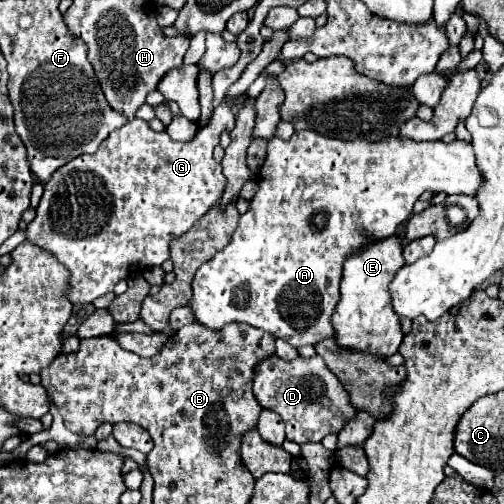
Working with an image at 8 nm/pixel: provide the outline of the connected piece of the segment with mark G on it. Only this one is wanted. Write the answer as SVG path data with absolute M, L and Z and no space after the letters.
M247 93L237 99L225 97L221 105L215 107L209 125L199 129L187 143L169 139L165 131L153 131L143 119L133 119L113 131L113 135L101 143L97 153L79 155L53 173L51 181L45 183L45 193L37 205L37 217L27 225L27 241L45 247L57 255L59 263L69 267L71 303L91 303L113 291L117 281L153 265L161 265L169 259L171 241L189 231L221 199L225 191L225 175L221 165L213 159L213 147L219 143L219 135L235 125L233 107L241 105L245 97Z

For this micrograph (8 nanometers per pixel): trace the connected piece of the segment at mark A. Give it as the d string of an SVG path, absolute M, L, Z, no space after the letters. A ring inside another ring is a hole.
M297 131L293 133L291 139L283 141L279 137L271 137L267 143L267 157L265 163L257 175L259 189L255 197L249 201L249 211L239 217L239 225L231 237L231 241L199 271L195 273L193 279L193 299L189 301L189 307L195 311L195 319L203 323L209 329L221 329L225 323L249 323L253 327L265 329L267 333L285 339L293 347L303 347L303 345L315 345L321 339L333 337L333 325L331 325L331 315L335 311L337 299L339 299L339 281L341 281L341 271L343 271L343 261L347 255L357 251L365 239L383 239L389 237L397 231L397 227L409 219L415 201L423 191L433 191L433 193L465 193L465 195L477 195L477 189L481 187L481 171L477 171L473 147L467 141L453 141L453 143L443 143L443 141L413 141L413 139L403 139L403 137L393 137L393 139L383 139L377 143L365 141L365 139L355 139L355 141L341 141L341 139L329 139L323 135L317 135L315 131Z

